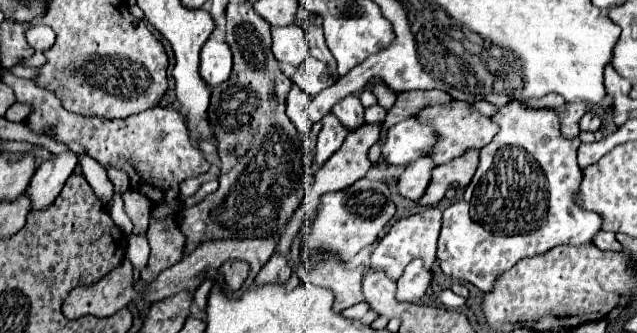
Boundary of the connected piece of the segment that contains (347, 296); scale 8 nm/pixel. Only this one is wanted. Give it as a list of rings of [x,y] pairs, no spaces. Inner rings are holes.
[[[328,261],[328,265],[316,265],[316,269],[298,267],[298,275],[302,281],[310,285],[320,285],[330,289],[334,293],[332,309],[336,309],[336,313],[364,301],[362,297],[364,267],[348,269],[346,263],[340,265],[340,261],[332,261],[332,263]]]

